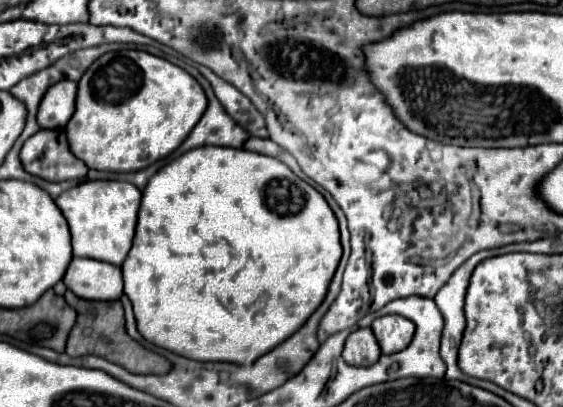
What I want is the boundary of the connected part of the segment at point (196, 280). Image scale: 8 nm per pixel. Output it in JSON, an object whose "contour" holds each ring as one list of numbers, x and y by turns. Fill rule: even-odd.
{"contour":[[203,146,175,158,149,180,147,188,143,190,133,248,129,250,121,270,123,270,125,294,133,304,137,330,147,342,199,362,231,362,231,364,249,366,259,356,267,354,277,344,295,334,297,328,305,324,305,320,319,308,319,304,327,294,331,276,335,274,339,260,341,260,341,242,339,242,337,218,331,212,325,198,313,186,297,178,283,162,271,156,249,152,243,148,237,150,221,146]]}

